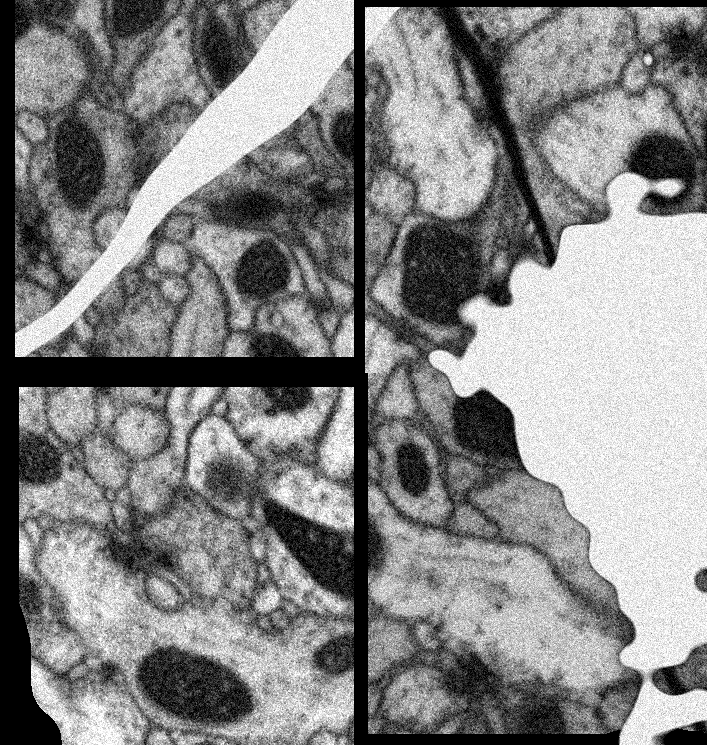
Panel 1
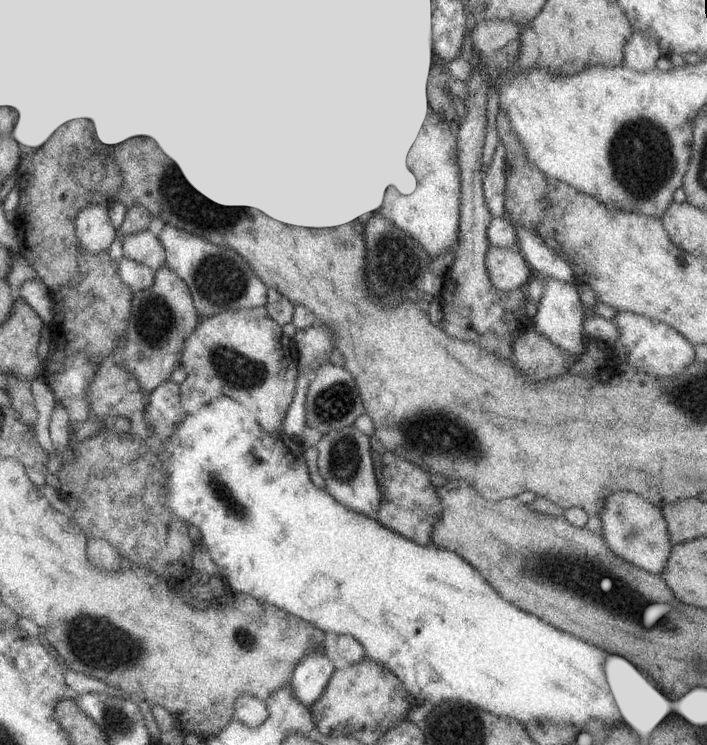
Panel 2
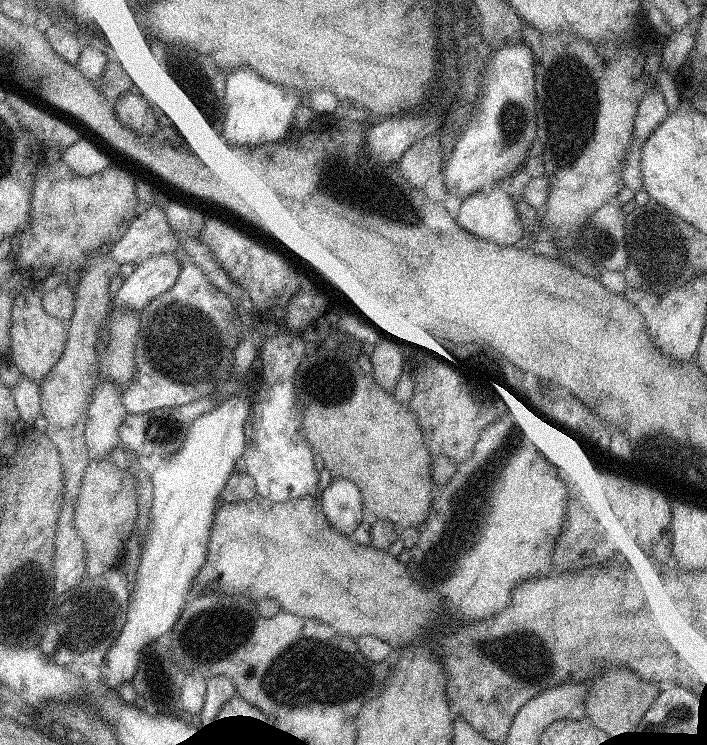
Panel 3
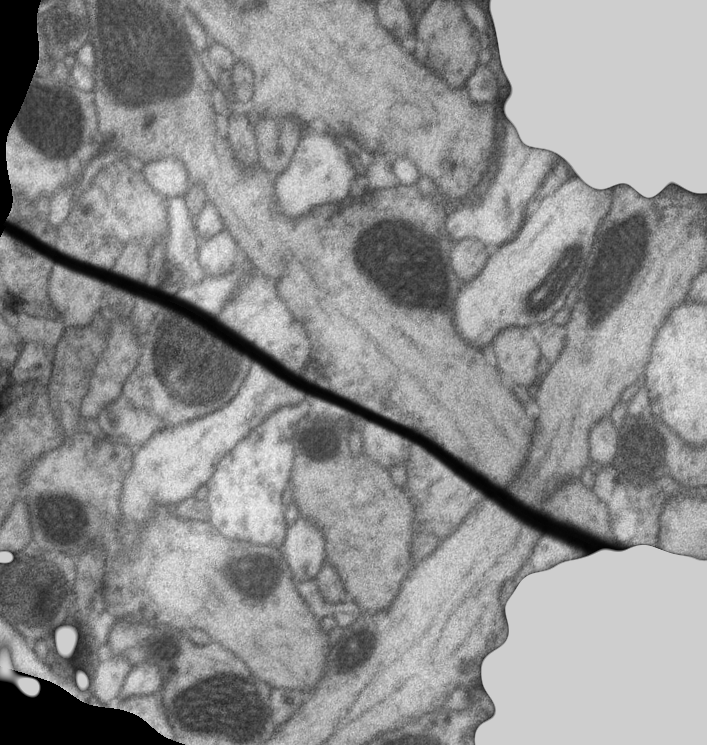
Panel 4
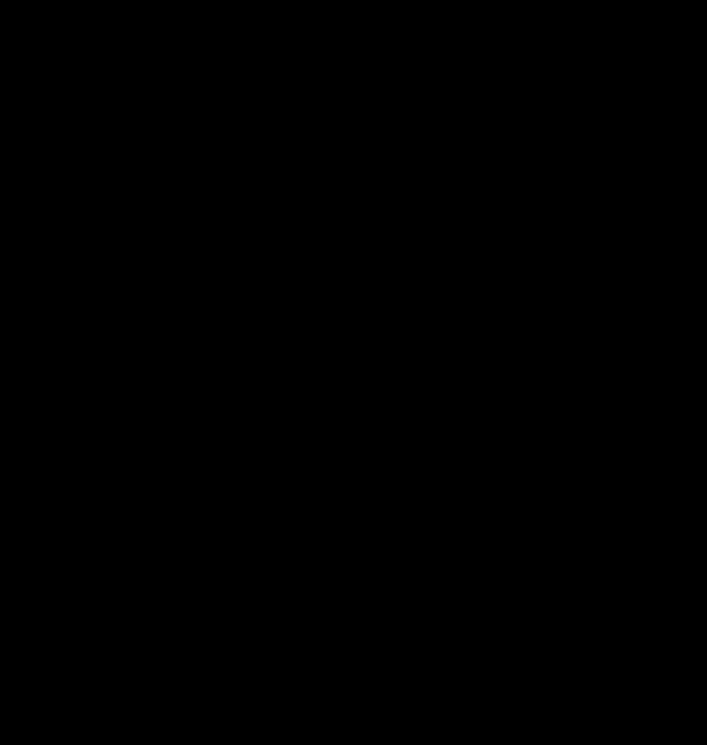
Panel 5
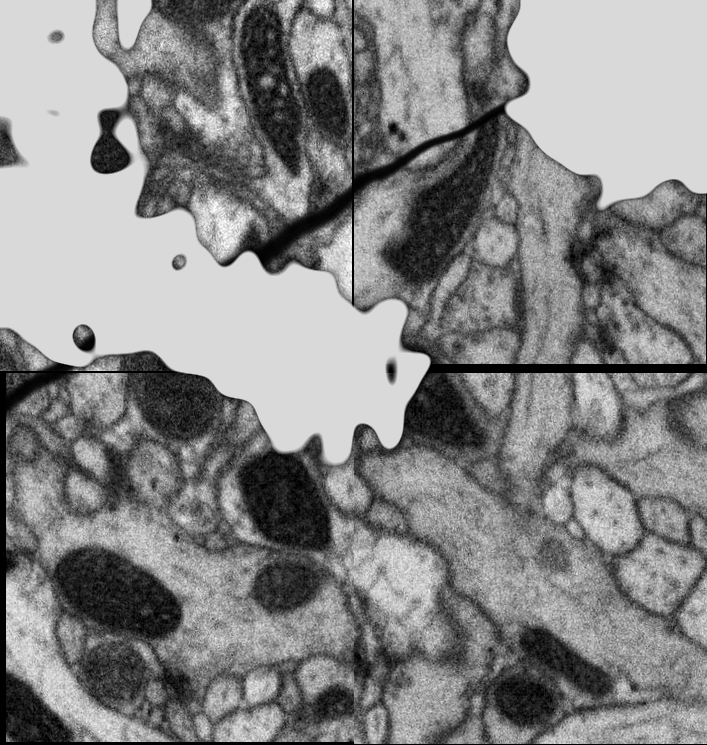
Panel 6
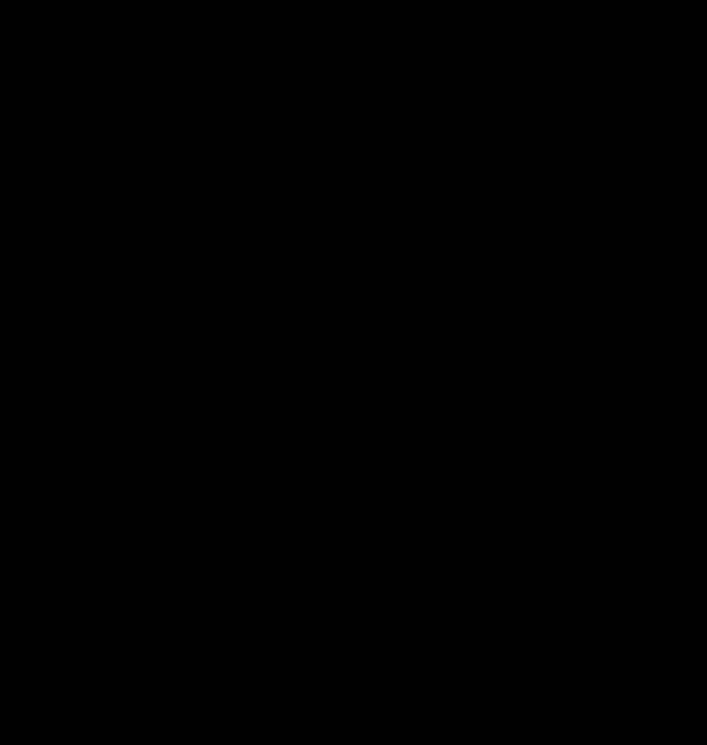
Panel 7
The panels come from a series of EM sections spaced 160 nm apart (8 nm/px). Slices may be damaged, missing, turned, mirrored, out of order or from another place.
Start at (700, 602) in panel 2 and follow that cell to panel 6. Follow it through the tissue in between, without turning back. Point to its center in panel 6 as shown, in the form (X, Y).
(656, 574)

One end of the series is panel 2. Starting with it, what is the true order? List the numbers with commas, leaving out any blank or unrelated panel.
2, 1, 6, 4, 3

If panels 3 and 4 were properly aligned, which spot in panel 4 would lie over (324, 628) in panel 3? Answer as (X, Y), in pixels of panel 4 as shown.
(251, 668)

